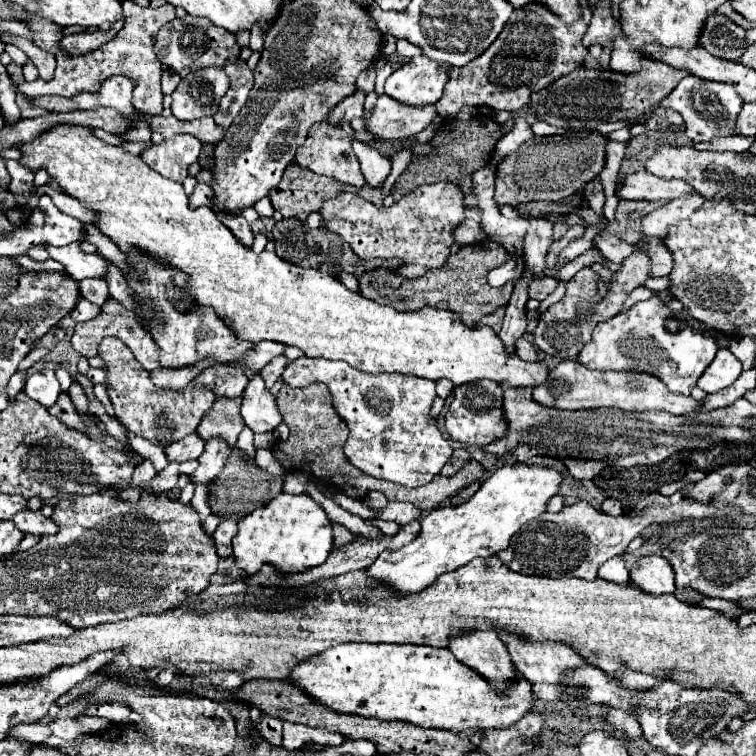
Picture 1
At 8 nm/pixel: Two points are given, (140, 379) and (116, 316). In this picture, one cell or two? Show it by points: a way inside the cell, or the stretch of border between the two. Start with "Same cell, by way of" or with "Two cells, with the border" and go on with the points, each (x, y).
Two cells, with the border (104, 338), (112, 336), (122, 340), (123, 344), (126, 344), (131, 349), (135, 358), (141, 363), (141, 366), (151, 371)

